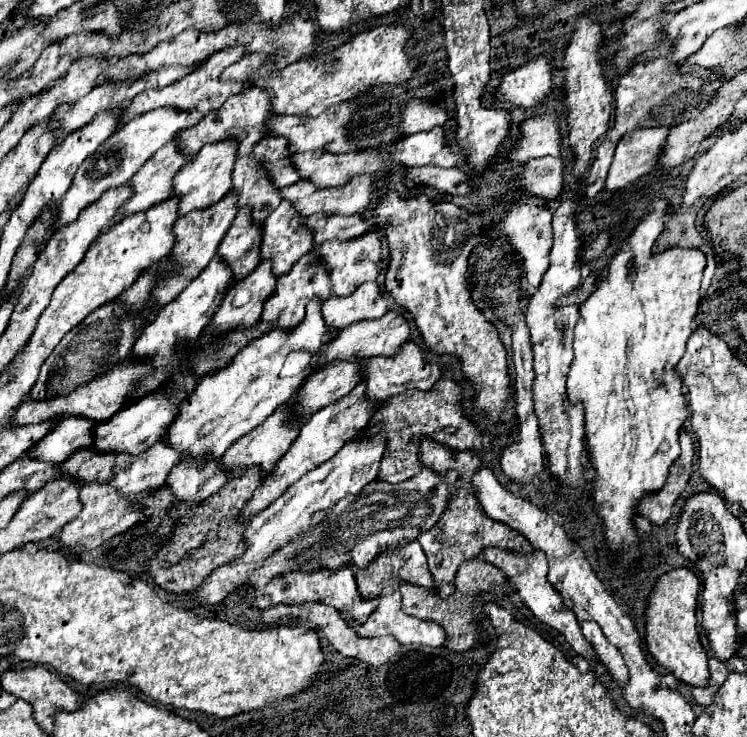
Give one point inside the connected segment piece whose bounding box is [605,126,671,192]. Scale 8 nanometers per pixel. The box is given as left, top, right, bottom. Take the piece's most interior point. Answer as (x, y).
(637, 153)

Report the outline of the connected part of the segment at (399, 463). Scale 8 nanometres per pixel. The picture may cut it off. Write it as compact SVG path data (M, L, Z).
M451 378L439 380L431 392L411 390L411 392L393 396L391 400L385 400L385 404L373 416L377 418L377 422L371 422L369 428L363 430L363 434L369 438L377 436L379 432L387 432L387 438L389 438L387 454L381 460L379 480L397 484L421 472L423 464L419 464L419 446L417 446L419 436L431 436L431 440L439 440L445 448L451 448L453 452L491 450L495 436L481 434L481 428L475 426L465 416L461 402L463 402L463 388Z

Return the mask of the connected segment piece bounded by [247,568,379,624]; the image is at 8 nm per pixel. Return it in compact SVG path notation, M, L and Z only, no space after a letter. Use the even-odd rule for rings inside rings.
M349 568L339 570L337 574L327 574L327 570L317 570L313 574L303 574L303 572L291 572L279 578L273 578L267 586L265 592L261 594L259 588L247 592L247 596L255 598L255 604L261 610L267 610L271 606L277 604L305 604L305 602L323 602L327 606L333 606L337 612L343 614L345 620L353 620L357 624L363 624L363 620L367 620L367 616L371 616L371 612L377 608L379 600L363 600L357 592L357 584L353 578L353 572Z

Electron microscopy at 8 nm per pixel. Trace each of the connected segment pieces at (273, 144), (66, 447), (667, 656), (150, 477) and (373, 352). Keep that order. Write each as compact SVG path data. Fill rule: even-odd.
M269 136L267 140L263 140L253 148L253 154L257 154L259 160L265 160L269 178L273 178L273 182L279 188L285 188L287 184L295 184L301 180L299 172L293 168L287 138Z
M67 416L43 440L39 440L35 448L27 452L27 456L33 460L43 460L61 466L67 456L71 456L79 448L91 448L91 426L93 422L87 418Z
M677 568L659 578L657 588L649 596L647 606L647 646L651 656L675 674L681 682L699 686L707 684L707 652L699 640L697 632L697 596L699 578L689 568Z
M155 442L145 454L139 456L119 454L113 468L113 486L121 496L153 492L165 484L165 478L175 464L179 464L179 454L163 442Z
M391 310L383 318L365 320L361 324L353 324L351 328L343 328L343 332L339 332L339 336L321 352L319 366L331 364L337 358L353 360L353 358L367 358L367 356L393 356L395 352L399 352L399 348L403 348L409 336L411 336L411 328L405 316L397 310Z

